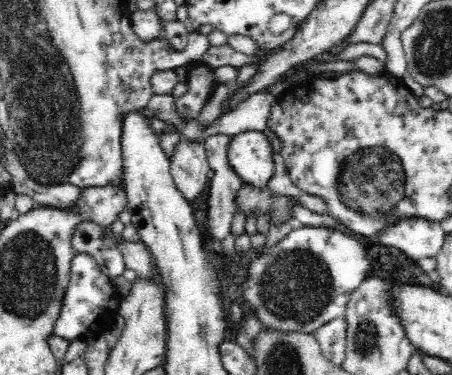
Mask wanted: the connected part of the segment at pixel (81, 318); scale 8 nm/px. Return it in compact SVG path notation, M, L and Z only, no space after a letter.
M78 252L70 267L70 282L65 293L63 308L53 334L67 342L82 340L84 335L96 331L102 333L120 306L121 295L113 287L111 277L101 271L95 258Z

